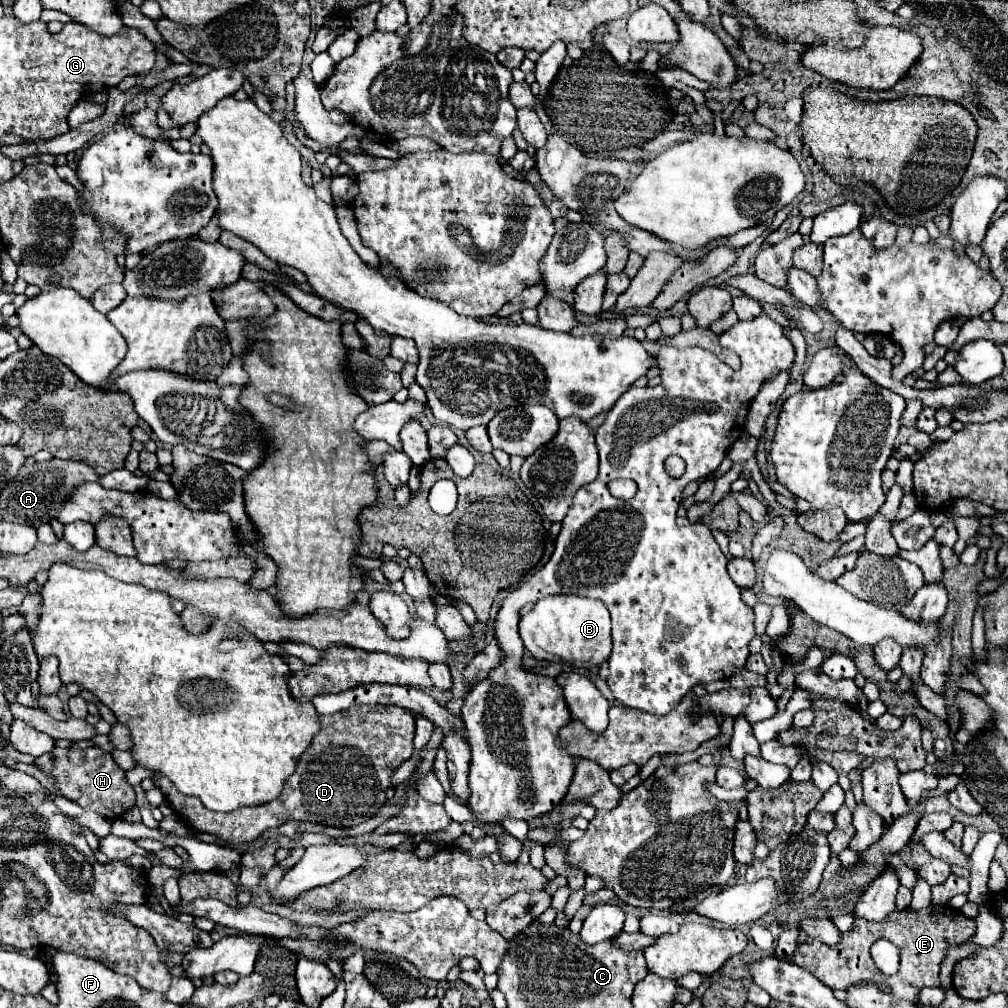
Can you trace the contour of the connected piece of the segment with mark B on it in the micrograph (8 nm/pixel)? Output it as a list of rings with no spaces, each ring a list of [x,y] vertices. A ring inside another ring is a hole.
[[[552,595],[540,599],[534,609],[520,619],[520,637],[528,653],[546,663],[566,663],[578,669],[600,667],[612,653],[610,613],[598,599],[576,595]]]

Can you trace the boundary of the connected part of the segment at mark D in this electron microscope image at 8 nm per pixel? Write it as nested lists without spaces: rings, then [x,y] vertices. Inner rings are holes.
[[[358,705],[358,709],[344,709],[328,717],[320,717],[322,729],[318,735],[314,735],[310,749],[302,753],[302,759],[296,765],[294,775],[284,783],[284,789],[276,801],[270,801],[266,805],[258,807],[242,807],[230,813],[210,811],[206,809],[198,797],[190,797],[174,789],[174,783],[166,777],[158,777],[154,783],[162,789],[166,803],[174,809],[174,813],[192,829],[198,833],[212,833],[222,837],[228,843],[250,843],[260,833],[274,825],[282,825],[286,821],[312,821],[322,823],[330,827],[354,827],[378,813],[378,809],[386,803],[386,789],[392,787],[392,773],[412,757],[414,751],[414,715],[408,709],[388,707],[388,705]]]

